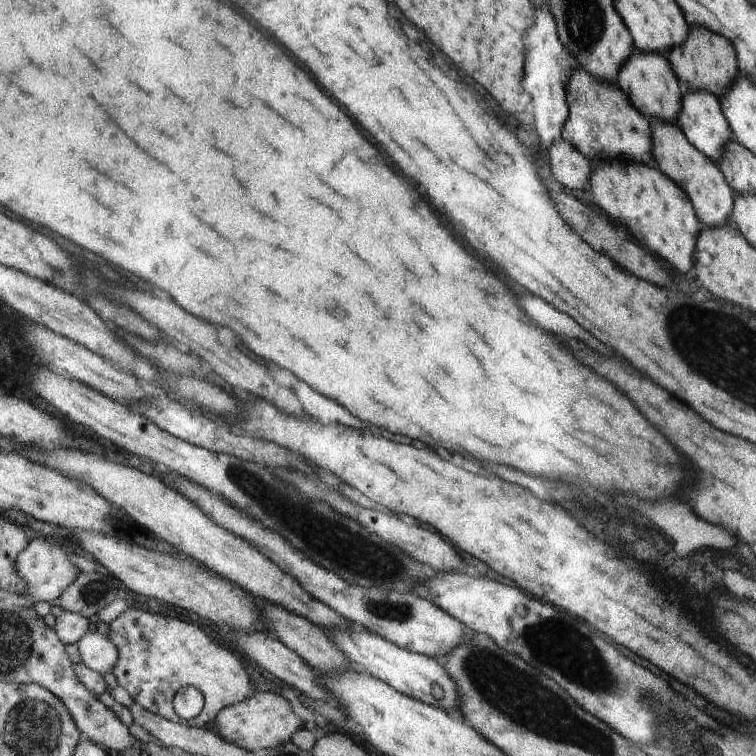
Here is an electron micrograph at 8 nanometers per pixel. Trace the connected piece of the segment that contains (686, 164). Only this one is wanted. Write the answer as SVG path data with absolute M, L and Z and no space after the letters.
M654 119L653 149L657 168L670 177L682 189L685 189L689 199L694 203L697 215L707 227L719 227L726 222L726 218L733 212L735 206L734 194L730 184L725 179L720 165L710 160L702 151L698 150L687 139L682 128L673 121Z

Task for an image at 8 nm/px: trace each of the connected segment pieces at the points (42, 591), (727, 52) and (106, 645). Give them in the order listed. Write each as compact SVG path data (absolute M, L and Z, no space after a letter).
M48 538L48 540L33 540L30 546L18 556L18 574L28 582L28 595L36 602L45 601L50 604L62 599L64 592L78 580L80 576L80 568L72 562L74 552L78 552L78 548L73 550L60 538Z
M689 27L689 35L685 42L669 49L666 55L674 72L686 87L690 90L702 89L711 92L718 99L728 92L730 84L738 74L739 66L736 66L737 51L734 44L725 36L704 27Z
M88 632L80 642L78 650L83 662L100 674L108 674L114 671L114 666L120 660L118 646L104 634Z

